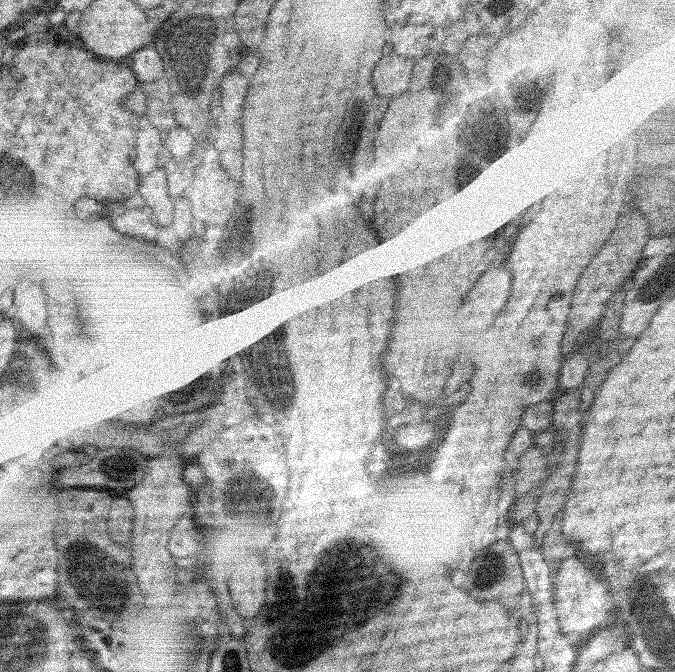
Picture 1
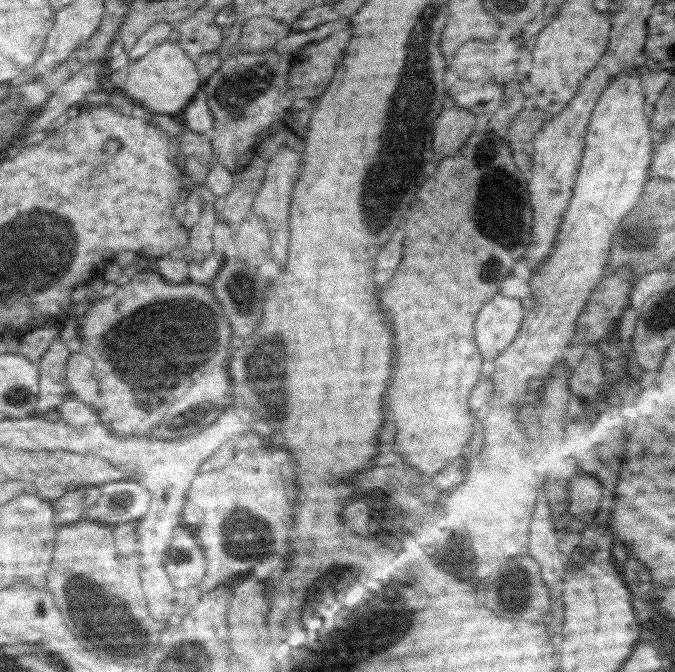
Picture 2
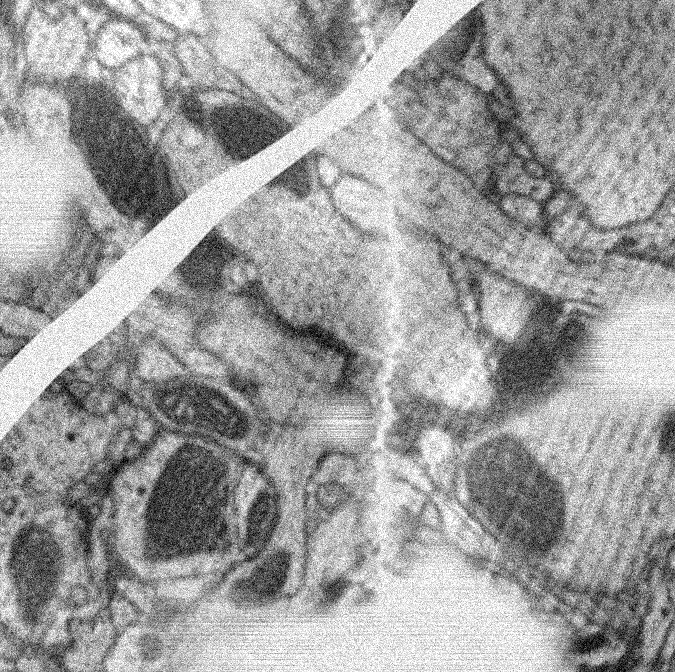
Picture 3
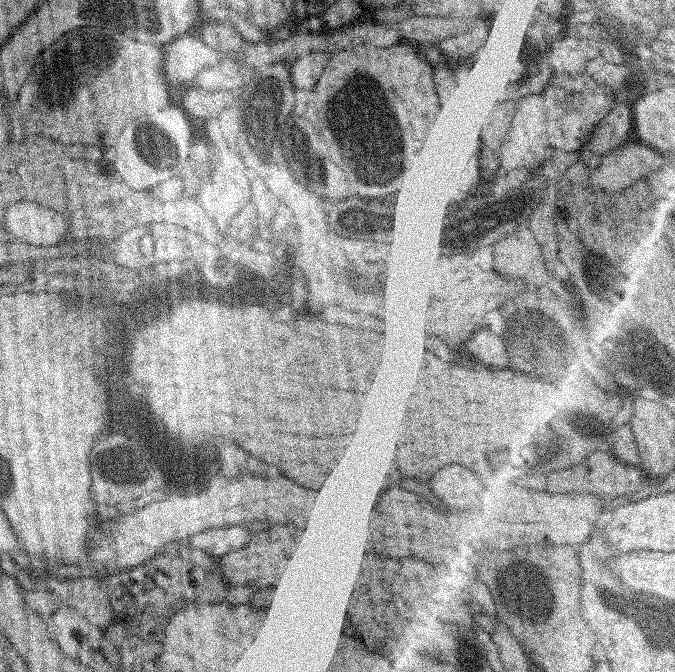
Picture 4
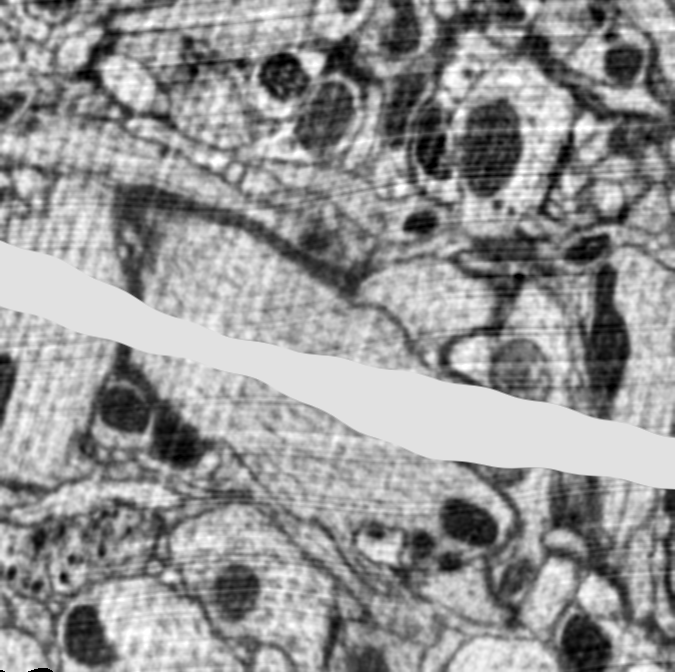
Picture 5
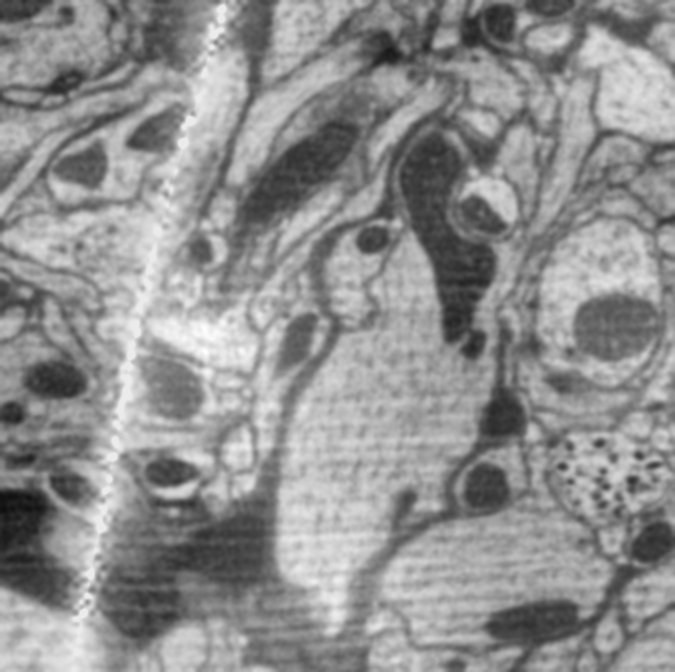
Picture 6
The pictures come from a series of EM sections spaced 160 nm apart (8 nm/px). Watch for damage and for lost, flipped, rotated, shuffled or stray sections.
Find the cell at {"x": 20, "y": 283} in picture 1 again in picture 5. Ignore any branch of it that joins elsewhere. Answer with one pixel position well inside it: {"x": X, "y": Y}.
{"x": 458, "y": 76}

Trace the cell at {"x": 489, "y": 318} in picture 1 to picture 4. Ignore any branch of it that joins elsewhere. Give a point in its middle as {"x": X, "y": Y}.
{"x": 457, "y": 488}

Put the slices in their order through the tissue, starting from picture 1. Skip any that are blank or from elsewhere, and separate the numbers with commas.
1, 2, 3, 4, 5, 6

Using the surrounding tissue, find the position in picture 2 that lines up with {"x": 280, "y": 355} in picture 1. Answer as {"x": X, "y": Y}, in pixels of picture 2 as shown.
{"x": 282, "y": 395}

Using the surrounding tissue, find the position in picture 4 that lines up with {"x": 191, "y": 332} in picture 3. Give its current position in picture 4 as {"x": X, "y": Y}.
{"x": 500, "y": 281}

